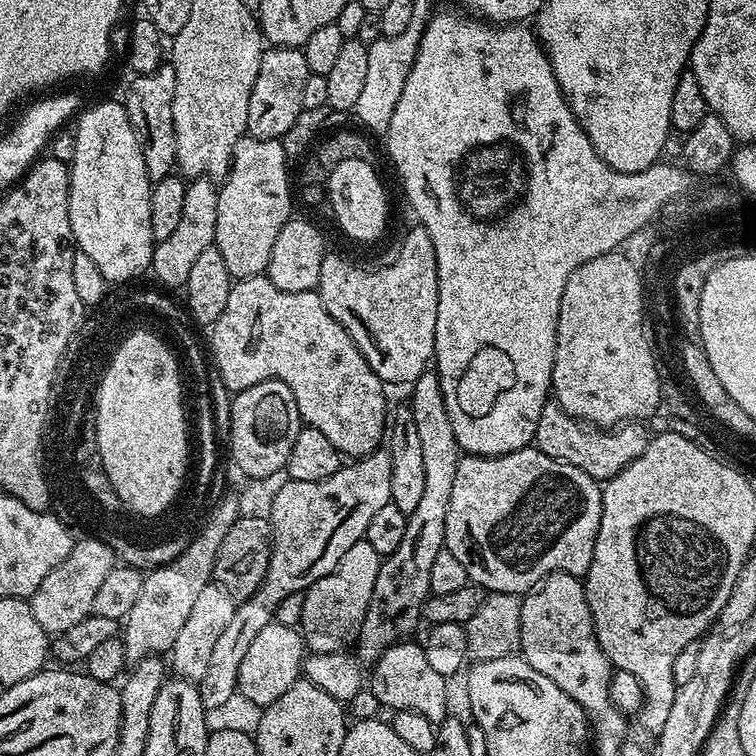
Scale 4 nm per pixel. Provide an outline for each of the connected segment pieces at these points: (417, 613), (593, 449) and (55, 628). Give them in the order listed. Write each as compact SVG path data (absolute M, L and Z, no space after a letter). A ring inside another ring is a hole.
M435 371L421 374L410 386L410 407L422 441L422 459L426 474L424 493L418 506L408 513L406 535L394 554L383 557L378 570L378 582L374 582L374 594L370 594L370 606L366 606L366 618L362 622L360 637L354 645L355 655L361 665L371 666L390 646L407 641L408 636L422 624L422 609L430 595L430 570L434 558L445 551L446 510L450 506L450 494L454 490L454 474L458 474L458 462L462 449L454 438L454 426L450 426L450 414L446 414L446 398L442 398L442 382Z
M555 402L544 405L542 418L538 418L538 430L534 447L542 454L555 460L566 462L570 466L578 466L582 474L591 480L607 482L613 480L642 450L646 450L650 439L650 432L644 429L640 422L625 422L610 428L597 428L576 420L562 410L562 406Z
M95 538L77 539L70 554L66 554L66 558L62 558L62 562L58 562L58 566L54 566L46 578L42 578L42 586L38 586L28 600L38 626L42 626L42 630L49 634L59 634L82 622L82 618L91 616L94 597L98 595L106 574L110 574L117 560L115 552L102 541Z

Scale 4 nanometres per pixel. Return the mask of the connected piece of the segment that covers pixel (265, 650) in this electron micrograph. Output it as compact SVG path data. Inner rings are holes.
M275 622L267 624L259 634L250 642L242 666L238 666L238 682L236 691L245 696L252 704L257 704L257 709L263 710L274 703L296 680L301 679L306 655L306 645L299 627L291 628Z

